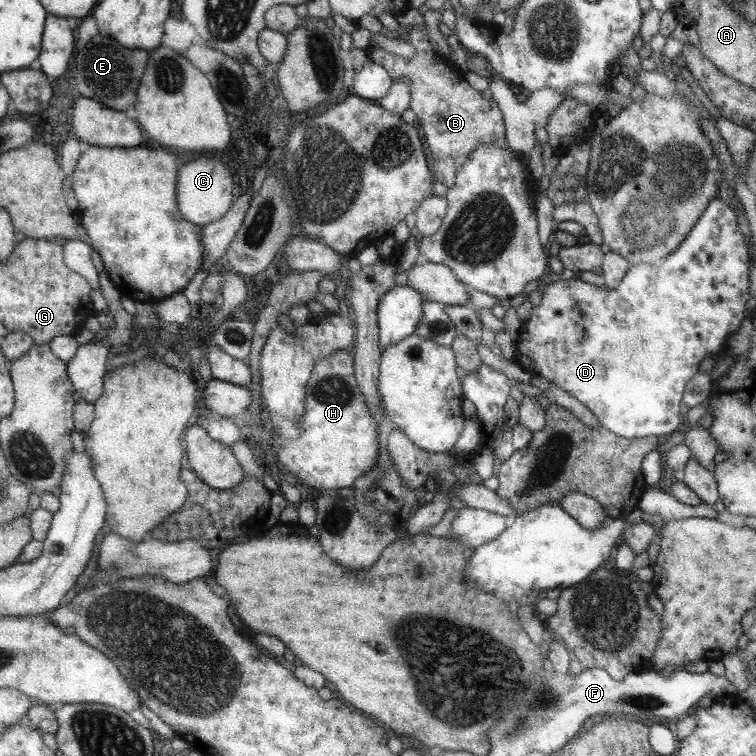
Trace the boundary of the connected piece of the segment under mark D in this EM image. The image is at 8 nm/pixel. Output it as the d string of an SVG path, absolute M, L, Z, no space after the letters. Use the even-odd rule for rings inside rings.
M713 199L708 204L708 208L701 213L699 220L688 232L686 239L668 257L660 261L653 261L651 265L647 262L640 262L639 265L630 266L625 273L625 277L617 284L613 291L605 287L601 288L581 282L578 278L569 280L557 280L543 289L541 302L537 306L532 306L529 318L521 324L515 346L515 362L534 376L545 378L549 384L561 388L569 396L573 396L583 406L587 407L591 414L595 416L597 422L605 427L609 432L625 439L639 439L654 436L670 435L671 432L684 427L684 423L679 419L679 402L682 401L683 384L689 382L696 374L698 364L705 356L716 357L723 352L725 342L729 334L739 330L741 318L745 318L743 306L749 297L749 262L747 262L747 248L745 248L744 238L737 228L735 213L729 210L727 204Z

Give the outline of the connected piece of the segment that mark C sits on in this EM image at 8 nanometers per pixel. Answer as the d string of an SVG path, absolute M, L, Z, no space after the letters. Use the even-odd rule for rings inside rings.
M200 157L185 162L177 175L177 208L181 216L193 224L205 226L219 220L235 199L229 168L217 157Z

